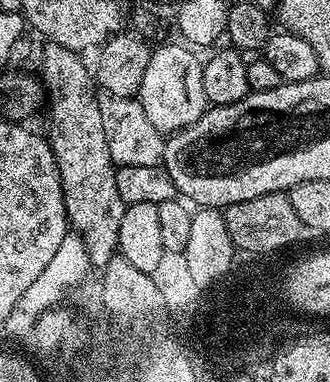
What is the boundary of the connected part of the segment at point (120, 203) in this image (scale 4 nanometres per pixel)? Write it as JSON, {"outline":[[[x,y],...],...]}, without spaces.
{"outline":[[[48,40],[43,45],[41,71],[45,75],[43,79],[47,88],[47,109],[49,105],[51,111],[47,140],[52,147],[52,154],[55,155],[56,166],[59,167],[65,213],[74,232],[80,233],[84,240],[90,264],[94,268],[103,269],[117,254],[118,231],[123,221],[123,212],[126,211],[126,203],[119,195],[116,165],[111,159],[102,126],[96,78],[92,70],[87,69],[80,54]]]}

